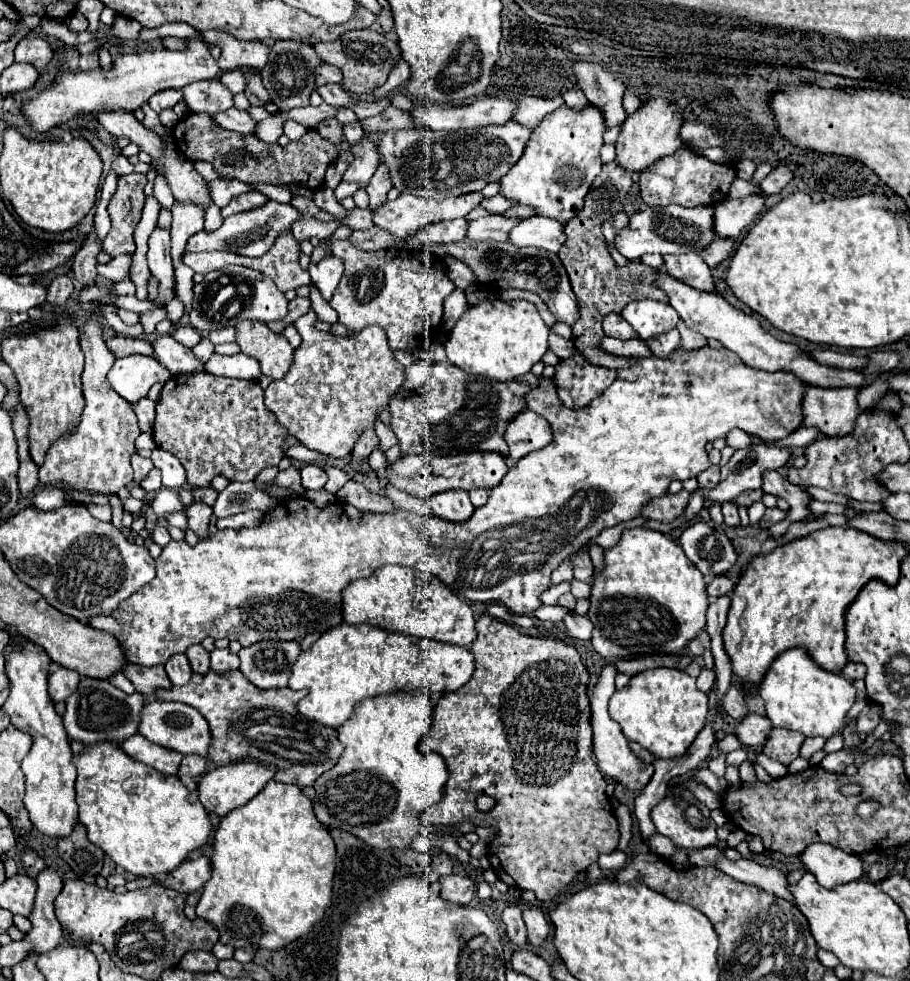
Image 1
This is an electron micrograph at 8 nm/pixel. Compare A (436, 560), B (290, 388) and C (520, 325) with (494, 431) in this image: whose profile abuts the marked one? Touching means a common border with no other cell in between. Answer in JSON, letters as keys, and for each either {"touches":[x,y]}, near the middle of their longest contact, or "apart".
{"A":{"touches":[530,391]},"B":{"touches":[389,403]},"C":{"touches":[485,377]}}

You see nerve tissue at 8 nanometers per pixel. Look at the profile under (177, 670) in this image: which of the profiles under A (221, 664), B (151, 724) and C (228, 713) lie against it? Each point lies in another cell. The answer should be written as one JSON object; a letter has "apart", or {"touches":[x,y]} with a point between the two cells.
{"A":"apart","B":"apart","C":{"touches":[183,684]}}

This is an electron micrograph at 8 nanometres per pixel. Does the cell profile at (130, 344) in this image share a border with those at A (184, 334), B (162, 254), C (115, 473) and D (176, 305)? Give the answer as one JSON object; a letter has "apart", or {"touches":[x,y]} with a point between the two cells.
{"A":"apart","B":"apart","C":{"touches":[108,348]},"D":"apart"}

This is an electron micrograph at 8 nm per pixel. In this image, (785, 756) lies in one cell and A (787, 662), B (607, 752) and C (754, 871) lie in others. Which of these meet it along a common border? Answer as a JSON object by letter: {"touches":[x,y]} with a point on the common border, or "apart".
{"A":{"touches":[792,730]},"B":"apart","C":"apart"}

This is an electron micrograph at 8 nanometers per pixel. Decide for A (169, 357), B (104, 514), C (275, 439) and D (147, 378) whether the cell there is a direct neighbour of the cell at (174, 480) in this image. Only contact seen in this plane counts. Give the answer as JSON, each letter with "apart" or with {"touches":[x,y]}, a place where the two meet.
{"A":"apart","B":"apart","C":{"touches":[178,460]},"D":"apart"}

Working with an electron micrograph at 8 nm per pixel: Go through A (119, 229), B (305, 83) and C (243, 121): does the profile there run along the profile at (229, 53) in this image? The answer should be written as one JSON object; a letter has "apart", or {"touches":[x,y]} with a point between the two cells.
{"A":"apart","B":{"touches":[267,60]},"C":"apart"}

